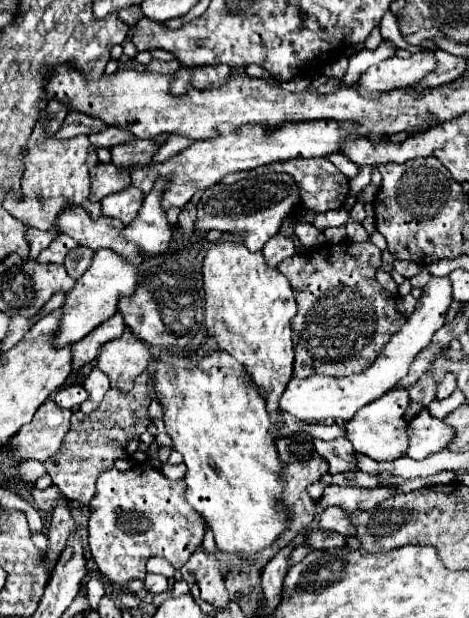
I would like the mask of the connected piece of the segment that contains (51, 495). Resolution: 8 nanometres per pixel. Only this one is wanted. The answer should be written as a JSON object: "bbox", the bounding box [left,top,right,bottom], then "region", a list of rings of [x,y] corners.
{"bbox":[31,485,61,511],"region":[[[51,485],[51,487],[43,489],[43,491],[33,487],[31,495],[33,495],[33,499],[35,499],[35,503],[37,503],[37,507],[41,511],[53,511],[55,505],[57,505],[57,501],[59,501],[59,497],[61,497],[61,493],[59,493],[59,489],[55,485]]]}

